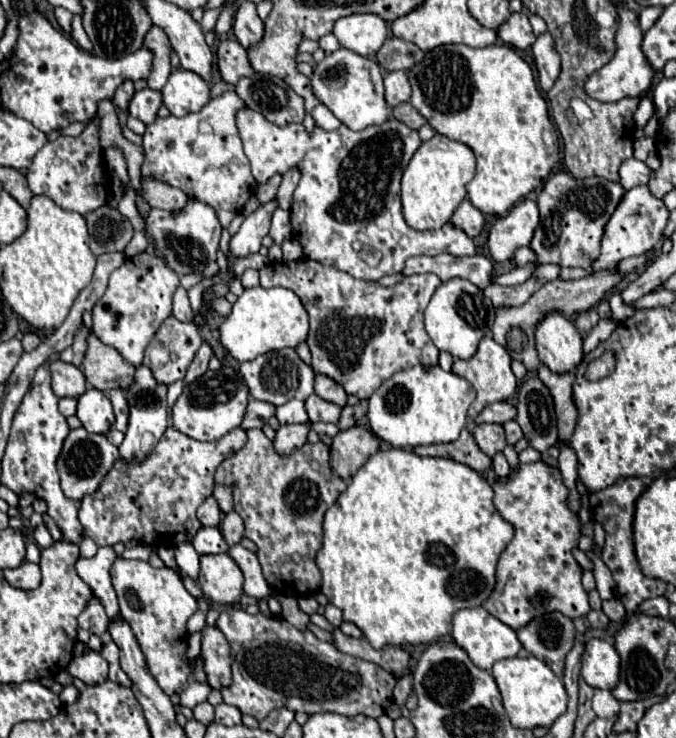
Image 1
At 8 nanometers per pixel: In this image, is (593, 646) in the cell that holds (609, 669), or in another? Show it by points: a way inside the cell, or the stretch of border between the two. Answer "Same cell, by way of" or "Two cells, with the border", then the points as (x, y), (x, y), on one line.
Same cell, by way of (606, 669)

